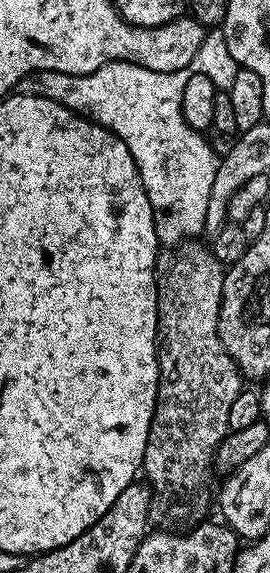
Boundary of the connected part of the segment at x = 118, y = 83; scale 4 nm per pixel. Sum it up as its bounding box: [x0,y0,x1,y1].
[18,32,238,247]

